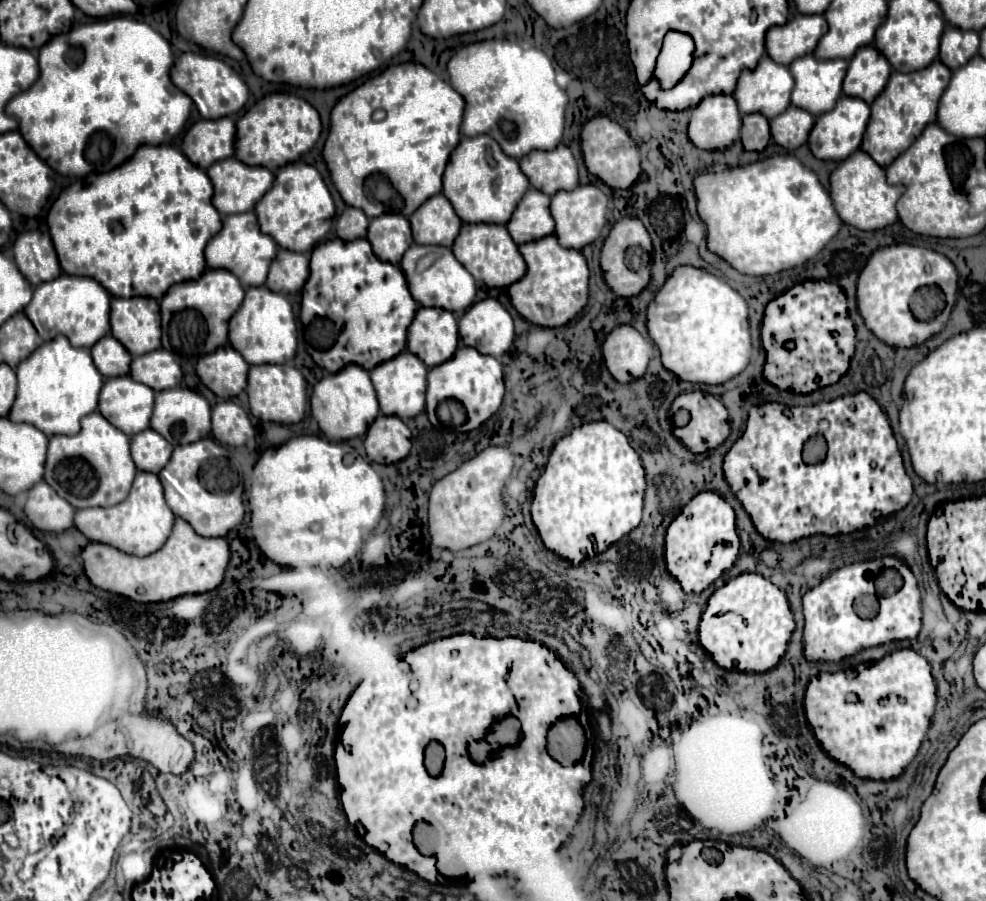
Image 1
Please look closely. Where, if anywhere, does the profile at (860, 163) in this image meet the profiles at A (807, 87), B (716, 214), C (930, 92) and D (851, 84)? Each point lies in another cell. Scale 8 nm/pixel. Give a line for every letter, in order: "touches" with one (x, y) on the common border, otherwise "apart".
A: apart
B: touches (834, 207)
C: touches (872, 158)
D: apart

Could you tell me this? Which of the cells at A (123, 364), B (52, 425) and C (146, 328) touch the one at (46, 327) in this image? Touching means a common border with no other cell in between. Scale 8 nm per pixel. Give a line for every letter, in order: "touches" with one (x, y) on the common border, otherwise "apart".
A: touches (99, 340)
B: touches (68, 340)
C: touches (108, 315)

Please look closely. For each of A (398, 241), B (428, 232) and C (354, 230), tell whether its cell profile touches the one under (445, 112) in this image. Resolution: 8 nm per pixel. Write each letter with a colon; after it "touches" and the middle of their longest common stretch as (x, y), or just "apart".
A: touches (389, 212)
B: touches (423, 202)
C: touches (359, 209)

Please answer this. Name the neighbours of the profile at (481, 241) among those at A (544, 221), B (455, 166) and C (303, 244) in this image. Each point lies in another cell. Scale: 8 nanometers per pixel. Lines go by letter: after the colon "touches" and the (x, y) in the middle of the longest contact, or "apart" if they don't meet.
A: touches (511, 236)
B: touches (484, 222)
C: apart

